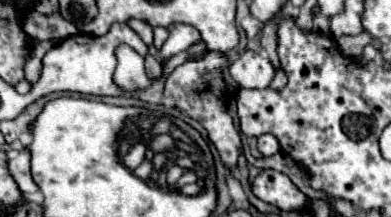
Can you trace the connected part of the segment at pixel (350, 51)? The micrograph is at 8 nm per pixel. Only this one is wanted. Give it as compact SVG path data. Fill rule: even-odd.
M362 31L360 35L354 35L354 37L340 37L336 40L339 51L347 57L354 58L356 55L360 55L360 51L372 41L372 37Z

